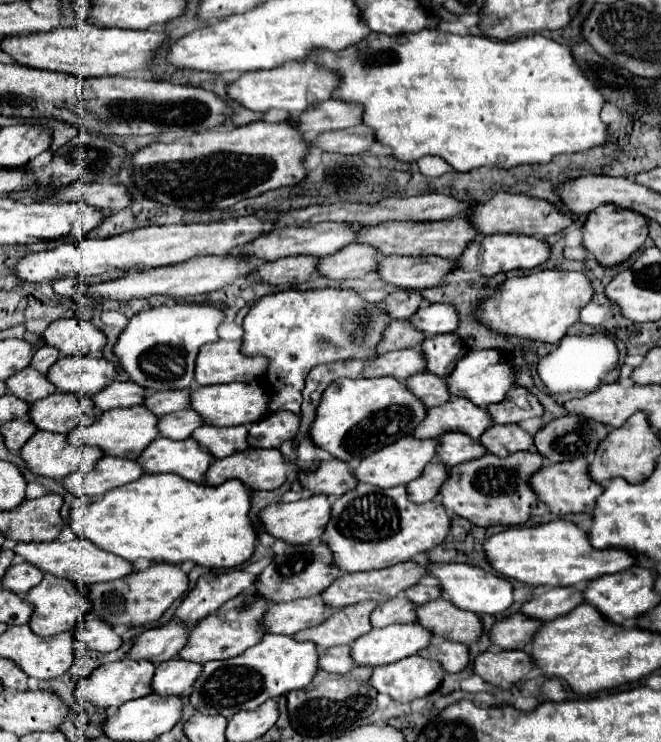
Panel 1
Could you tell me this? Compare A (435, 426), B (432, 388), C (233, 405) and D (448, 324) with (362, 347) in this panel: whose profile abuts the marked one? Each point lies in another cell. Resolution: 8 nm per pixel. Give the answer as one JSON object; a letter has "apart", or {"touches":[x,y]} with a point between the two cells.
{"A":"apart","B":"apart","C":{"touches":[267,394]},"D":"apart"}

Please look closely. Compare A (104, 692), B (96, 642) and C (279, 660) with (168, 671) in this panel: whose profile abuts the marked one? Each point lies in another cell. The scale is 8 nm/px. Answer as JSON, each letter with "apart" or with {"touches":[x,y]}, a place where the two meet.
{"A":{"touches":[152,678]},"B":"apart","C":{"touches":[193,681]}}

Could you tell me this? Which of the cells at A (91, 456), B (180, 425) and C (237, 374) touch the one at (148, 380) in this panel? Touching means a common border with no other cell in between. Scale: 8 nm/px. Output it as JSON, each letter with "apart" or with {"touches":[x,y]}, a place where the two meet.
{"A":"apart","B":"apart","C":{"touches":[196,358]}}

